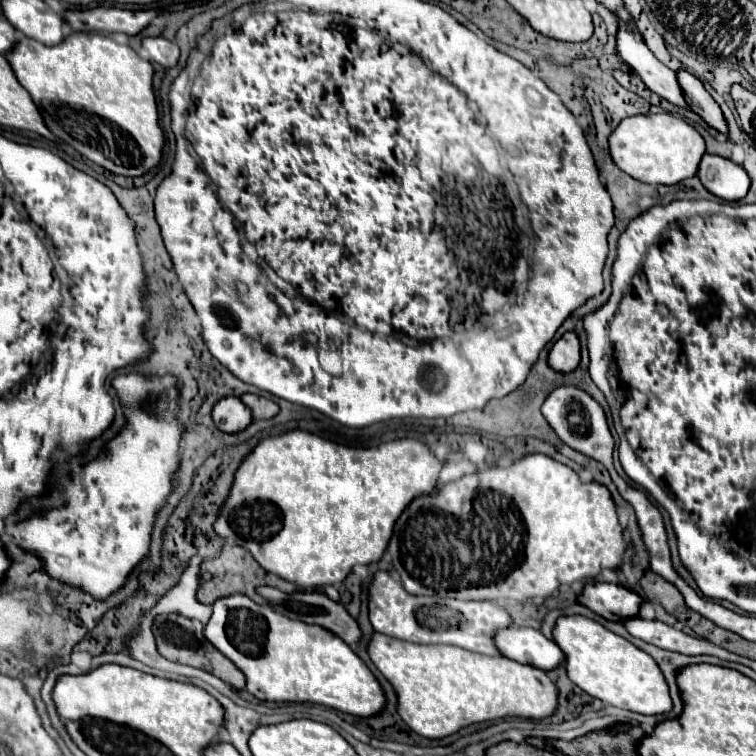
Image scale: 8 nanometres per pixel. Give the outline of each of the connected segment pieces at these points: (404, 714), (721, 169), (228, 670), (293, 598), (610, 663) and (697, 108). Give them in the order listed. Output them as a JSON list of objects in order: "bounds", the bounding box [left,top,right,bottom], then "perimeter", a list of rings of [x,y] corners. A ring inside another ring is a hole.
[{"bounds":[367,633,557,739],"perimeter":[[[373,633],[367,653],[381,675],[393,685],[397,693],[399,717],[419,735],[427,739],[447,737],[471,723],[501,719],[501,717],[549,717],[557,707],[557,689],[545,671],[517,663],[503,655],[481,655],[455,645],[417,645],[401,641],[383,633]]]},{"bounds":[701,155,751,201],"perimeter":[[[705,155],[701,159],[701,183],[725,201],[739,201],[751,187],[751,177],[743,165],[719,155]]]},{"bounds":[151,613,245,689],"perimeter":[[[167,613],[167,615],[157,615],[153,619],[151,629],[153,629],[153,635],[155,635],[157,651],[165,659],[177,661],[177,663],[183,663],[183,665],[191,665],[191,667],[197,667],[197,669],[205,669],[211,675],[219,677],[221,681],[225,681],[225,683],[229,683],[237,689],[245,687],[245,675],[229,659],[225,659],[211,643],[207,643],[207,639],[203,637],[203,623],[201,621],[183,617],[179,613]]]},{"bounds":[257,587,361,645],"perimeter":[[[259,587],[257,591],[265,603],[275,609],[277,613],[289,617],[289,619],[297,619],[297,621],[303,621],[303,623],[309,623],[309,625],[319,625],[319,627],[325,627],[327,631],[335,633],[337,637],[341,637],[347,645],[355,645],[357,639],[361,637],[361,631],[357,627],[357,621],[345,611],[345,607],[333,599],[327,597],[327,593],[323,589],[315,589],[315,591],[295,591],[295,593],[281,593],[279,589],[273,589],[273,587]]]},{"bounds":[553,615,671,715],"perimeter":[[[563,615],[553,627],[553,641],[565,655],[567,677],[587,695],[643,715],[665,713],[671,709],[669,689],[657,663],[645,651],[611,633],[601,623],[583,615]]]},{"bounds":[677,69,727,135],"perimeter":[[[687,69],[677,71],[677,81],[683,89],[683,97],[685,97],[687,107],[693,109],[697,115],[701,115],[711,127],[715,127],[717,131],[727,135],[727,123],[723,119],[723,113],[721,113],[719,105],[715,103],[715,99],[707,93],[703,83]]]}]

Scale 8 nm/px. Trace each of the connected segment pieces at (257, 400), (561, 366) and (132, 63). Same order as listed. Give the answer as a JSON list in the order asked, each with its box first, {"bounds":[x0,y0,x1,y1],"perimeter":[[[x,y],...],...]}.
[{"bounds":[241,393,279,419],"perimeter":[[[245,393],[245,395],[241,395],[241,401],[251,409],[253,419],[271,419],[271,417],[277,415],[277,411],[279,411],[277,403],[273,403],[273,401],[267,399],[267,397],[261,397],[261,395]]]},{"bounds":[547,333,581,373],"perimeter":[[[565,333],[549,351],[547,357],[547,365],[553,371],[559,373],[569,373],[575,371],[575,367],[579,365],[581,359],[581,347],[579,347],[579,339],[573,333]]]},{"bounds":[5,31,163,177],"perimeter":[[[77,31],[67,35],[59,45],[47,47],[25,35],[17,37],[13,49],[5,55],[17,81],[29,91],[47,129],[63,143],[71,145],[89,161],[111,173],[139,177],[153,169],[161,159],[163,131],[159,127],[155,95],[151,87],[153,67],[141,59],[129,45],[115,43],[109,35]]]}]

